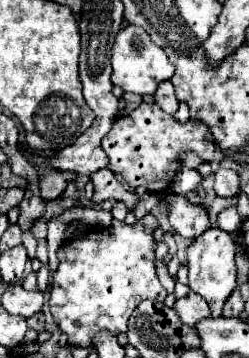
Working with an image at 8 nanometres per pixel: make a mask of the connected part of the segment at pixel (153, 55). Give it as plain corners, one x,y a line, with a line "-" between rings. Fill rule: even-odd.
125,26
117,34
113,56
111,56
111,66
113,66
111,82
123,88
125,92
135,92
135,94
155,94
157,86
175,74
175,68
171,66
163,48
153,44
149,34
139,26

